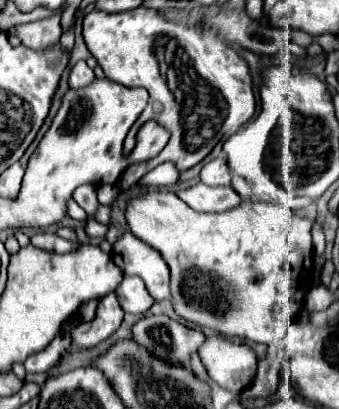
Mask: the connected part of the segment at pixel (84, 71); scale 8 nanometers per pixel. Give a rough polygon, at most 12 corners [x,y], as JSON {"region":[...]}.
{"region":[[84,60],[72,66],[68,84],[82,88],[92,82],[92,68]]}

